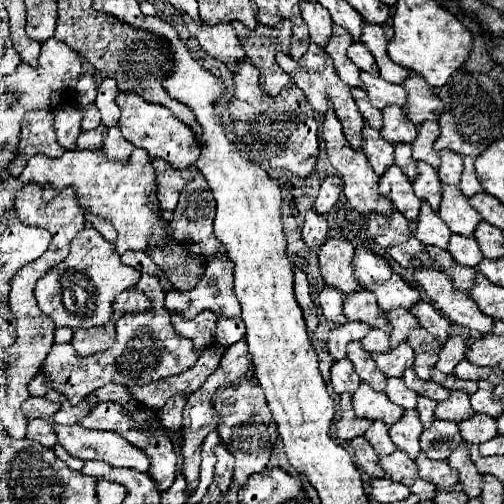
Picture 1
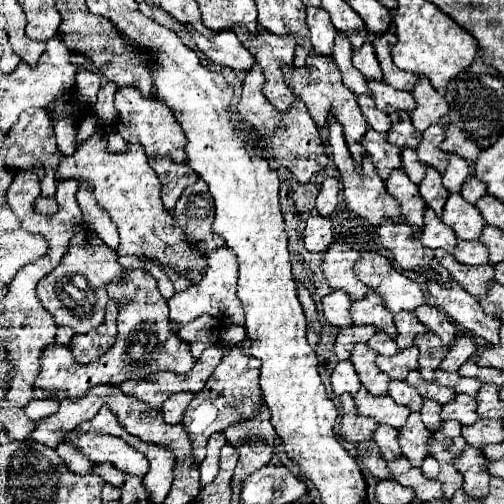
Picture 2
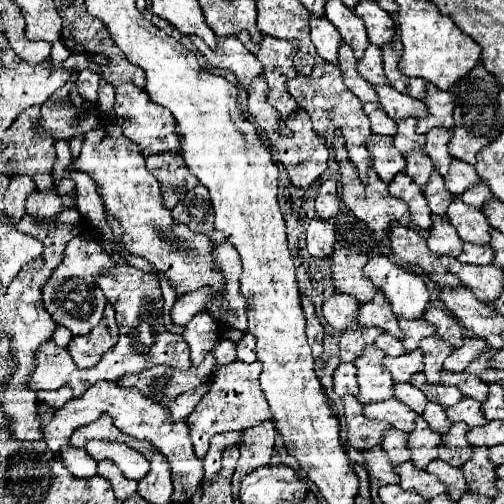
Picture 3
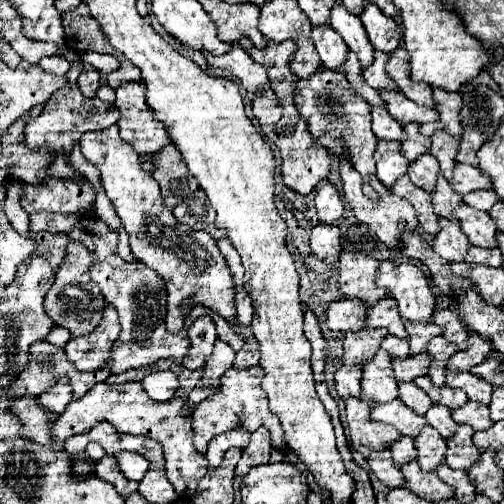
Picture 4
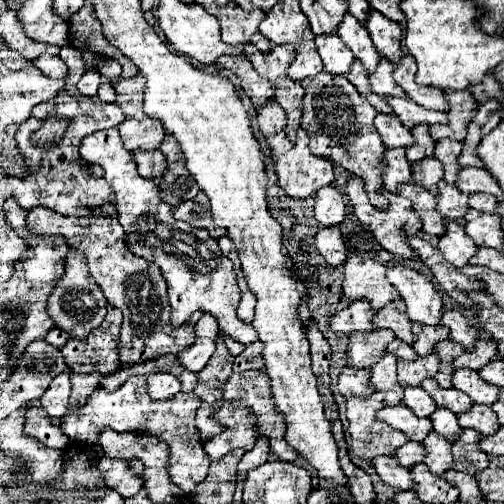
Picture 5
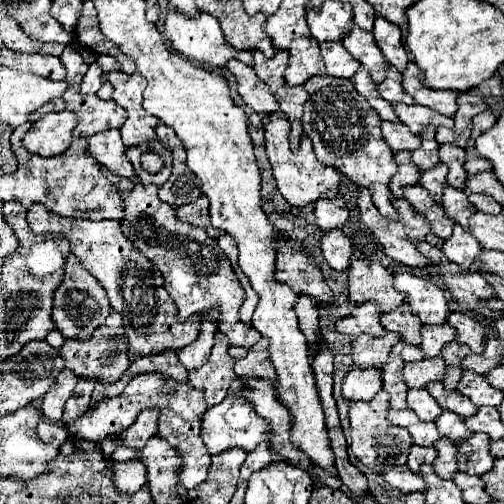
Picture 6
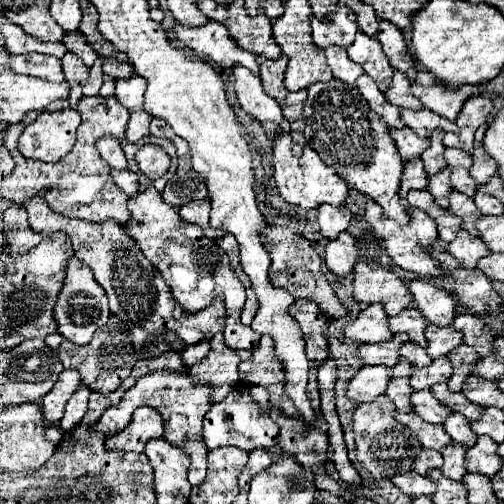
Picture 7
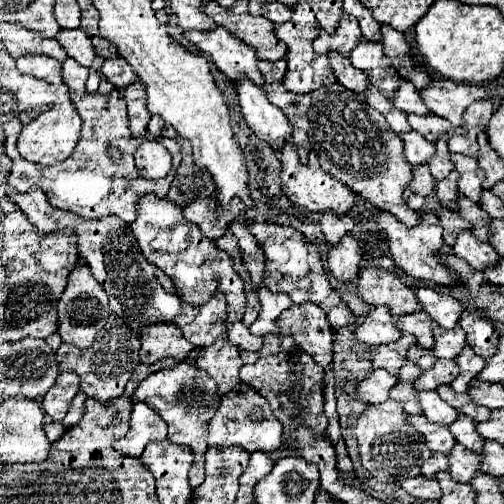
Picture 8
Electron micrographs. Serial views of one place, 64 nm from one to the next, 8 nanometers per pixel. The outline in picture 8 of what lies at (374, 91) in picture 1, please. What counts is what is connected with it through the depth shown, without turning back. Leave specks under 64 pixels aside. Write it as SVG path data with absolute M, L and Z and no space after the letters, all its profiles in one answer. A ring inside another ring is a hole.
M406 114L406 118L408 118L408 124L412 126L412 130L422 134L430 142L436 142L442 134L464 134L464 128L456 128L448 120L434 116L434 114L424 114L424 116Z

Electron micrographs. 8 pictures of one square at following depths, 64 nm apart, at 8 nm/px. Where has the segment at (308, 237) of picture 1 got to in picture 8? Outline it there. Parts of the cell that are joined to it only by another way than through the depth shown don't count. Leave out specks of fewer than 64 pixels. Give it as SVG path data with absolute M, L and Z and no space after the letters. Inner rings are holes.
M350 234L344 236L340 244L332 246L328 252L328 268L334 274L334 278L342 282L350 282L358 276L360 260L362 260L360 246Z

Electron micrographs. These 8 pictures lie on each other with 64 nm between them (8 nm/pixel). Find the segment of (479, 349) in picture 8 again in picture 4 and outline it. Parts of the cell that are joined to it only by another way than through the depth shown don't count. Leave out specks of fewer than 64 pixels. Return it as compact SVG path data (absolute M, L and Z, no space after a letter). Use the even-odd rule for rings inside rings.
M436 310L432 314L432 322L444 328L444 338L452 344L456 344L460 350L466 348L466 340L468 340L468 328L464 326L464 322L460 322L458 314L452 310Z

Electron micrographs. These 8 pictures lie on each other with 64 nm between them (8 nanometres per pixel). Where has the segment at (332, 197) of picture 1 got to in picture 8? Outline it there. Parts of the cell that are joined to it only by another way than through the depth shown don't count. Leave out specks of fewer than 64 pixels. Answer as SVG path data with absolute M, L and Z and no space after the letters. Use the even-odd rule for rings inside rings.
M322 212L320 226L322 226L324 238L330 244L338 244L340 238L352 230L352 218L350 218L350 214L336 216L336 212Z

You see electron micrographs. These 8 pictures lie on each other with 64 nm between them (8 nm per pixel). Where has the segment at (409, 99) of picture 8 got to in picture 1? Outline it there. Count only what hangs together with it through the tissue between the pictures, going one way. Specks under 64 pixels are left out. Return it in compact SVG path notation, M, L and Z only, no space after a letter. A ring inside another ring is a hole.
M352 42L350 48L348 48L348 56L352 58L352 62L360 68L360 70L366 70L366 72L372 72L378 74L378 68L376 68L376 62L372 58L372 54L368 52L368 48L360 42Z

